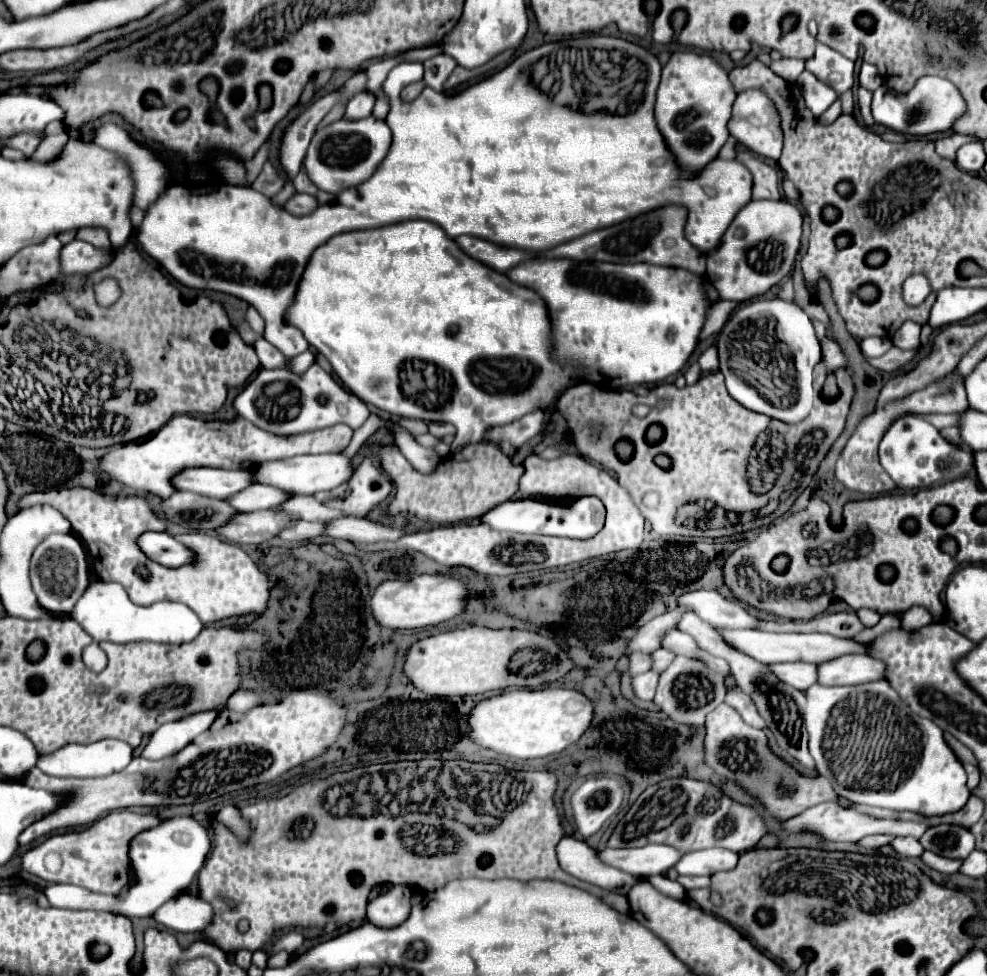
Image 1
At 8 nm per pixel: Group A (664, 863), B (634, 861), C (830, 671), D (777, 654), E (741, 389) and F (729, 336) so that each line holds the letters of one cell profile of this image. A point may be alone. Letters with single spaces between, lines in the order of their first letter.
A B
C
D
E F

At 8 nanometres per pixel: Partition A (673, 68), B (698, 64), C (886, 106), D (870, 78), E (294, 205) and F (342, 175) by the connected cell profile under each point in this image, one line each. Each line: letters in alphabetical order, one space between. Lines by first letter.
A B
C
D
E
F

